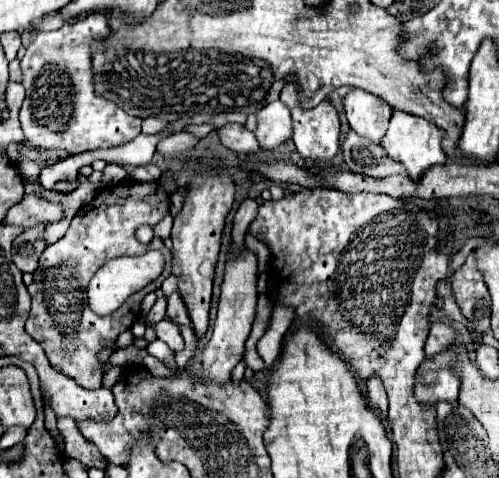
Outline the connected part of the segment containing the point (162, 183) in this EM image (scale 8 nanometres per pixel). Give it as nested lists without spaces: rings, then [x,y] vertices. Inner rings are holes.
[[[164,171],[162,177],[152,183],[126,179],[116,187],[104,187],[90,203],[80,207],[66,235],[58,243],[46,247],[46,251],[40,257],[38,269],[34,271],[34,281],[28,287],[28,293],[32,297],[32,309],[26,321],[26,331],[32,339],[36,339],[42,345],[50,365],[72,377],[84,389],[100,387],[104,363],[98,361],[98,351],[104,347],[108,349],[114,347],[112,341],[116,339],[116,335],[130,329],[132,323],[138,321],[140,303],[144,295],[160,289],[162,281],[170,275],[168,271],[170,251],[164,247],[162,239],[156,237],[152,239],[152,243],[142,245],[134,235],[138,225],[142,223],[156,225],[160,223],[160,219],[168,215],[170,187],[166,185],[166,179],[172,179],[172,171]],[[150,249],[158,249],[164,253],[166,257],[164,273],[154,283],[132,295],[118,311],[114,311],[108,317],[98,317],[88,307],[88,295],[86,295],[86,285],[90,283],[98,267],[102,267],[112,257],[140,255]]]

